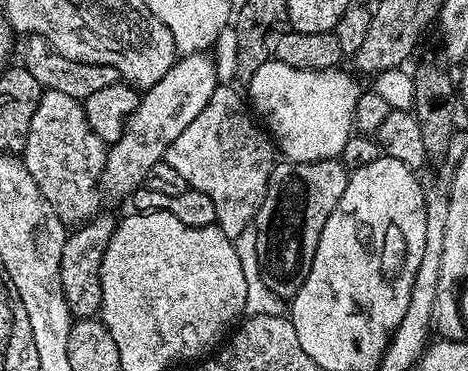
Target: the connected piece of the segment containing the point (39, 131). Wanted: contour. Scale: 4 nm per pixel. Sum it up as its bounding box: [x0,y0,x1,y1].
[21,90,108,224]

